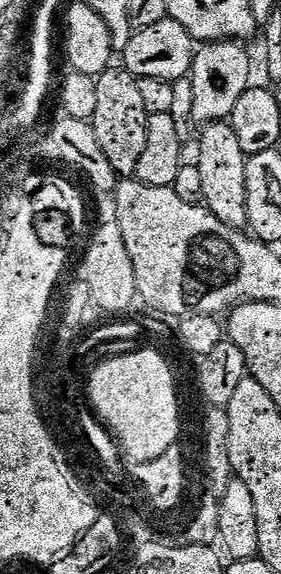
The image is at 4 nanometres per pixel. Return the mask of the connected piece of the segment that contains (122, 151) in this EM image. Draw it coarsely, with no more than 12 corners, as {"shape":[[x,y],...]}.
{"shape":[[126,68],[95,78],[90,124],[105,160],[135,178],[147,116]]}

